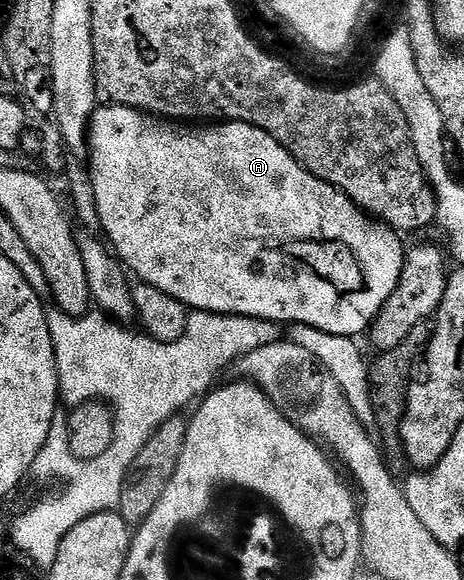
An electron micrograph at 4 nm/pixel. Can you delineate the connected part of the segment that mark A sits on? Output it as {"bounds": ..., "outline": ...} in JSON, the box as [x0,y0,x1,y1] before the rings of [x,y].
{"bounds":[90,104,405,339],"outline":[[[104,104],[96,108],[95,114],[91,116],[90,157],[91,182],[97,199],[97,215],[102,236],[109,242],[115,256],[134,276],[135,273],[139,276],[138,280],[142,284],[157,287],[157,291],[165,291],[165,295],[173,295],[173,299],[187,306],[188,310],[260,317],[266,321],[291,325],[308,324],[309,327],[319,328],[329,335],[355,339],[359,337],[358,333],[366,334],[370,330],[381,307],[385,307],[389,295],[393,295],[401,279],[405,256],[404,238],[384,221],[364,213],[353,203],[353,199],[346,197],[337,187],[325,183],[320,177],[310,173],[304,165],[297,163],[297,159],[293,159],[293,155],[289,155],[289,151],[285,151],[285,147],[281,147],[281,143],[277,143],[273,135],[249,123],[180,123],[124,105]]]}

